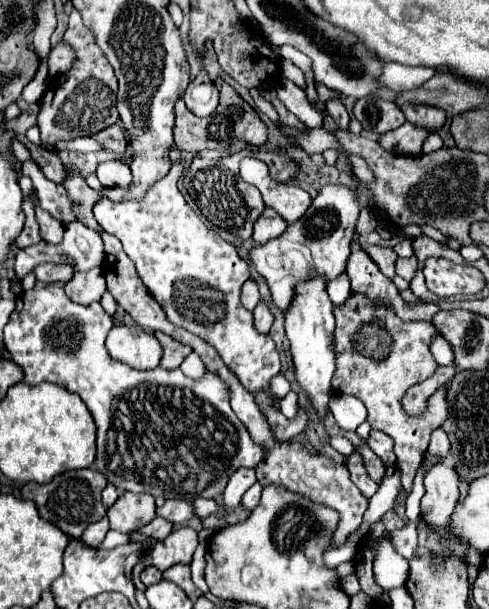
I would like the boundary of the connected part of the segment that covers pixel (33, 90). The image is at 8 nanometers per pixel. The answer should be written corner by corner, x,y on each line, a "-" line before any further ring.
42,62
42,66
40,66
40,70
36,72
36,78
24,88
24,92
22,92
22,98
28,102
28,104
34,104
34,102
38,102
40,98
42,98
42,94
44,94
44,90
46,90
46,84
44,84
44,78
48,76
48,68
46,68
46,62

